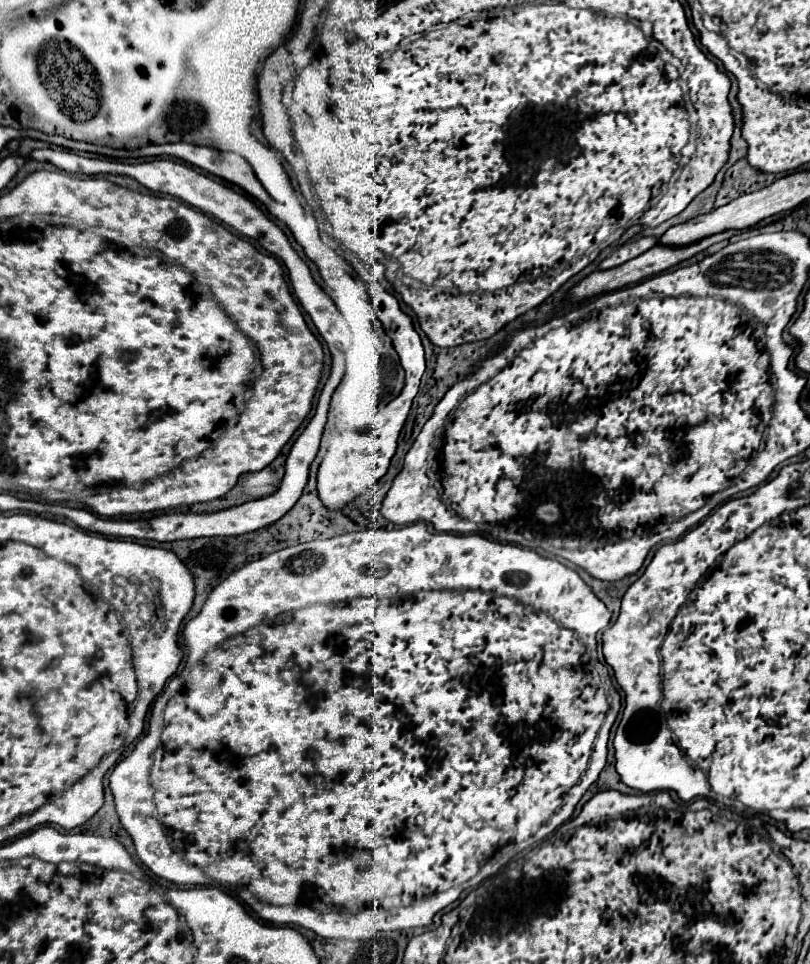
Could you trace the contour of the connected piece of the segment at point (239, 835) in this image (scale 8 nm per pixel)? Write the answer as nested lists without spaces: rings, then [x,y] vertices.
[[[410,524],[404,528],[396,528],[396,530],[385,530],[376,528],[367,528],[360,531],[350,532],[350,534],[342,534],[342,536],[334,536],[328,540],[314,540],[314,542],[306,542],[306,544],[296,544],[284,550],[278,550],[274,554],[268,554],[260,560],[254,560],[250,564],[246,564],[244,568],[236,570],[230,578],[226,578],[224,582],[220,582],[208,596],[208,600],[204,602],[202,610],[198,616],[190,618],[186,622],[184,628],[184,644],[186,644],[187,658],[186,664],[181,673],[176,674],[167,684],[164,691],[156,698],[153,703],[150,724],[148,724],[148,732],[144,734],[144,738],[136,744],[134,752],[120,760],[116,764],[116,768],[110,774],[110,790],[114,794],[114,804],[116,804],[116,812],[118,818],[122,822],[122,826],[126,828],[126,832],[132,836],[134,846],[136,846],[136,854],[142,860],[142,864],[146,864],[158,878],[164,878],[179,887],[193,886],[212,886],[225,889],[236,889],[236,896],[244,904],[252,906],[252,910],[266,922],[270,924],[296,924],[302,928],[308,928],[308,938],[312,946],[312,942],[316,942],[316,936],[320,936],[322,940],[346,940],[346,942],[365,942],[368,938],[372,938],[376,932],[380,930],[408,930],[408,928],[418,928],[418,926],[430,926],[432,918],[436,912],[440,912],[442,908],[446,908],[448,904],[456,902],[458,896],[468,889],[476,888],[483,880],[495,876],[500,872],[500,868],[508,863],[510,858],[514,858],[514,854],[519,855],[521,850],[531,850],[534,846],[545,840],[560,825],[564,824],[572,817],[574,806],[578,804],[578,800],[582,798],[582,794],[588,790],[588,786],[592,782],[598,780],[602,768],[606,766],[606,744],[608,744],[608,732],[612,728],[616,714],[621,710],[621,696],[619,692],[612,688],[608,670],[598,662],[598,652],[596,652],[596,634],[600,630],[604,630],[610,622],[610,612],[604,606],[604,602],[590,590],[590,586],[578,576],[576,570],[566,568],[564,564],[550,560],[550,558],[542,558],[538,556],[534,550],[522,548],[522,546],[514,546],[514,544],[502,544],[502,542],[490,542],[478,534],[430,534],[426,530],[426,524]]]

